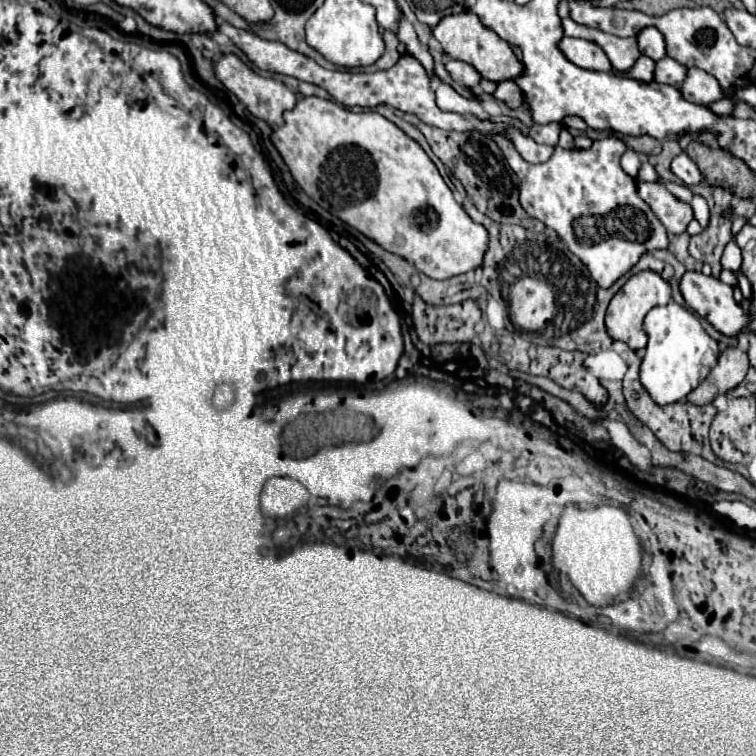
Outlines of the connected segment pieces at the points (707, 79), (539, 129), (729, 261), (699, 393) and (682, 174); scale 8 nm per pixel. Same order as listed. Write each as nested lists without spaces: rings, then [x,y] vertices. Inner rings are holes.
[[[695,67],[687,69],[687,77],[683,79],[683,85],[679,85],[679,91],[683,93],[685,101],[697,103],[697,105],[707,105],[711,101],[725,97],[723,89],[715,81],[715,77],[711,77],[709,73],[703,73],[701,69],[695,69]]]
[[[547,123],[547,125],[531,125],[529,135],[543,145],[557,145],[561,125],[559,123]]]
[[[729,241],[723,249],[721,267],[727,271],[739,271],[739,265],[741,265],[741,249],[733,241]]]
[[[727,347],[715,365],[707,379],[699,383],[697,389],[693,389],[687,395],[687,401],[693,405],[707,405],[715,399],[719,393],[727,393],[729,389],[737,387],[749,371],[749,359],[747,353],[739,347]]]
[[[687,153],[677,155],[677,157],[673,159],[673,163],[671,163],[671,169],[673,169],[673,173],[675,173],[679,179],[683,179],[685,185],[689,185],[689,187],[703,181],[703,175],[701,175],[699,167],[695,165],[695,161],[693,161]]]

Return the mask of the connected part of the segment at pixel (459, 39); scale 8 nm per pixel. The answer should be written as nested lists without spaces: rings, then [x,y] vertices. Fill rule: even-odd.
[[[459,13],[459,15],[449,15],[449,17],[441,19],[441,23],[433,29],[433,37],[439,41],[441,49],[451,59],[471,63],[483,75],[483,79],[501,83],[505,79],[513,79],[513,77],[521,75],[521,71],[523,71],[523,65],[515,59],[509,43],[503,41],[495,31],[487,29],[479,21],[479,17],[475,17],[475,13]]]

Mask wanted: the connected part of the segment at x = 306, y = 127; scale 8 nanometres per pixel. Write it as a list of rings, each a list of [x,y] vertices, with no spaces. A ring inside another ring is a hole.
[[[303,97],[301,101],[297,101],[295,109],[287,111],[283,117],[285,125],[275,129],[271,139],[287,167],[291,165],[293,179],[317,205],[321,205],[347,225],[355,227],[389,253],[411,261],[421,273],[431,279],[449,279],[481,267],[483,255],[487,251],[485,227],[475,223],[465,213],[429,155],[395,123],[375,111],[353,113],[337,105],[335,101],[319,97]]]

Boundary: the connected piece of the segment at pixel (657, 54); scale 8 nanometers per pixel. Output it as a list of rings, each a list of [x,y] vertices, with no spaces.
[[[655,27],[641,29],[637,33],[637,45],[639,45],[639,51],[651,57],[653,61],[659,61],[665,57],[665,41],[663,41],[663,35]]]

